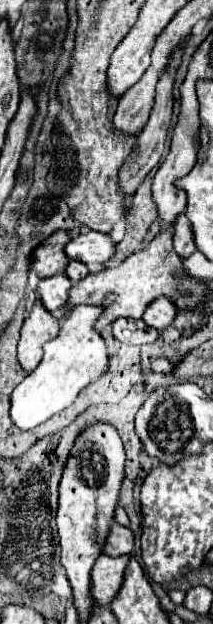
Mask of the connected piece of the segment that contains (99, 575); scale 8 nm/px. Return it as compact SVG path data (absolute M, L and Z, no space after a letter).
M101 554L93 566L93 598L101 606L109 606L117 596L121 582L125 578L125 568L129 564L129 556L111 558Z

